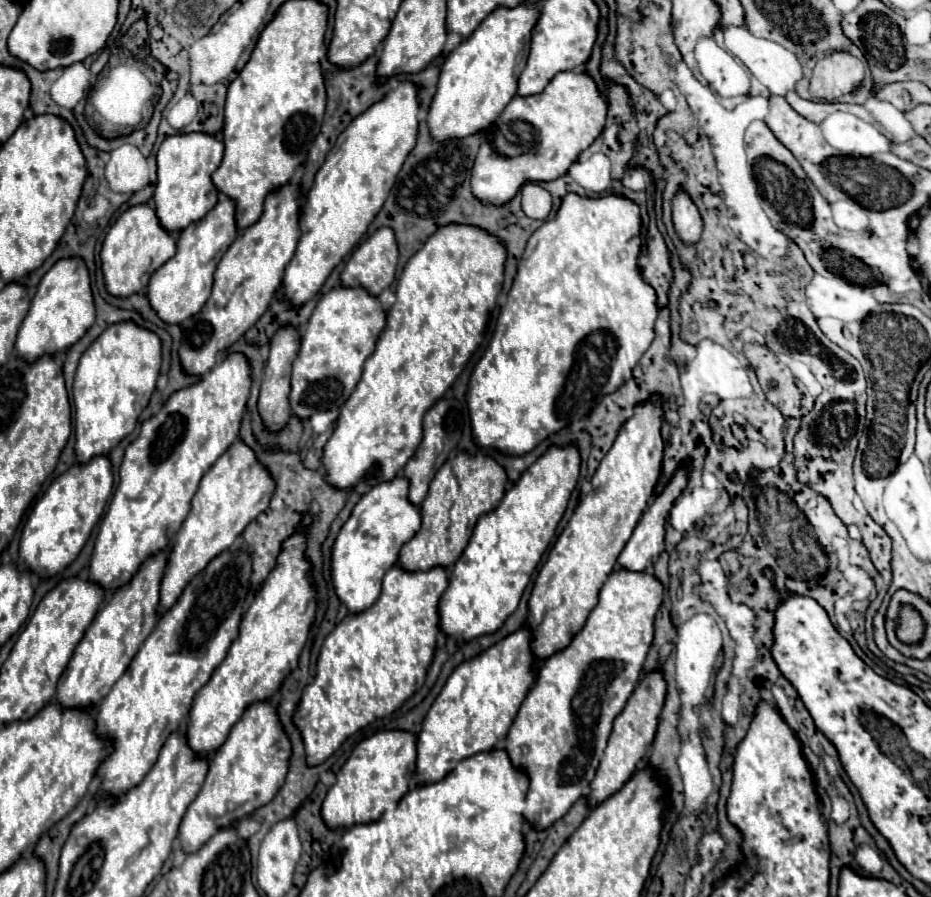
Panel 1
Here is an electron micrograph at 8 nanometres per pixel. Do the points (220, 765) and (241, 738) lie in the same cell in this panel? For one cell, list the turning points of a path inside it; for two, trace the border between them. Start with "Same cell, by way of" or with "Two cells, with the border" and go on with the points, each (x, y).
Same cell, by way of (232, 751)

